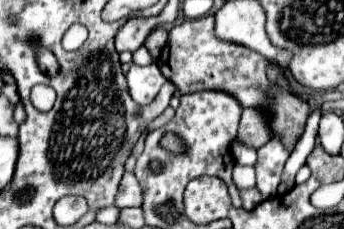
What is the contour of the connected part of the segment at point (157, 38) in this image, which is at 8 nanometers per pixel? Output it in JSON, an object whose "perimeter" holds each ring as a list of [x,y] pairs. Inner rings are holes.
{"perimeter":[[[155,28],[151,34],[149,34],[149,38],[145,40],[145,46],[147,46],[147,50],[151,52],[151,56],[157,60],[157,54],[161,52],[161,46],[165,44],[165,40],[167,40],[167,30],[163,30],[163,28]]]}

